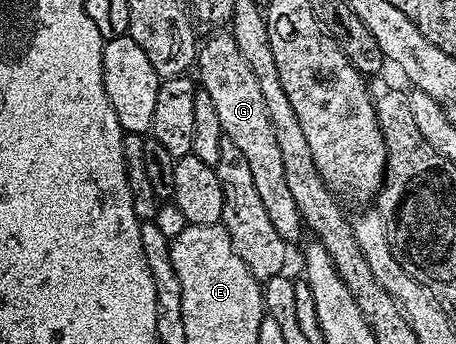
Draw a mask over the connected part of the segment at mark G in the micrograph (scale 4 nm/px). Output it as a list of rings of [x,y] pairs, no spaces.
[[[212,32],[208,39],[201,41],[198,46],[195,65],[200,68],[200,78],[198,77],[199,85],[210,96],[211,102],[214,104],[214,109],[218,111],[218,121],[222,124],[222,132],[225,138],[229,138],[231,142],[242,148],[242,156],[246,156],[246,164],[250,164],[250,176],[254,176],[254,188],[258,188],[258,197],[262,199],[262,205],[266,208],[266,216],[270,216],[270,224],[274,224],[274,232],[278,232],[278,236],[285,244],[293,244],[300,238],[300,233],[305,233],[305,225],[300,221],[300,213],[298,212],[298,204],[294,204],[294,196],[290,193],[290,188],[286,184],[286,172],[282,165],[282,152],[278,149],[278,136],[274,136],[274,126],[270,120],[270,112],[266,108],[266,100],[262,97],[262,90],[258,88],[258,78],[254,76],[254,72],[250,72],[250,64],[246,64],[242,52],[238,52],[238,44],[232,39],[231,33],[228,32]]]

